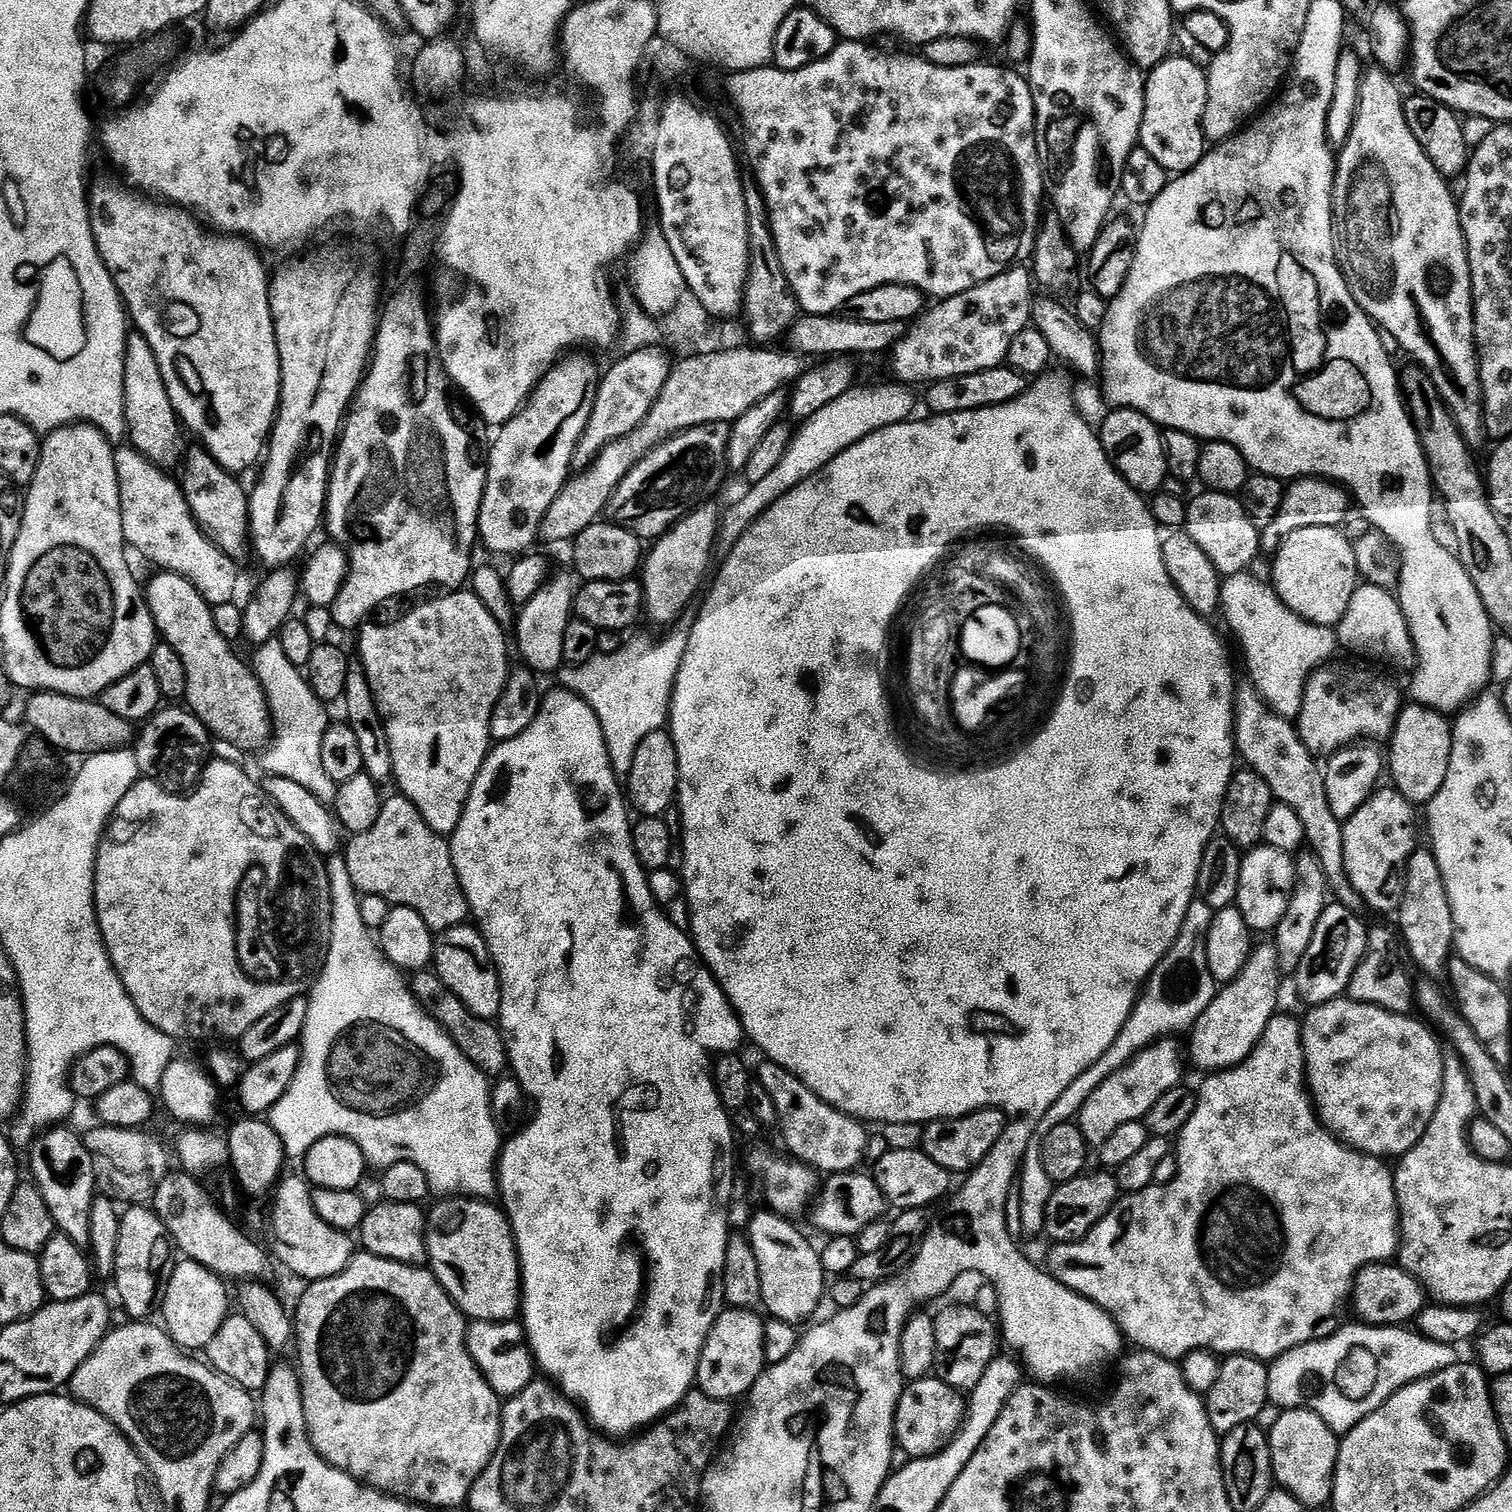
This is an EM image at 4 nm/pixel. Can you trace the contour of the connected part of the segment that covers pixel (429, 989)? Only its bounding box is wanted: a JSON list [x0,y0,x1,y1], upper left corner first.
[410,970,509,1078]

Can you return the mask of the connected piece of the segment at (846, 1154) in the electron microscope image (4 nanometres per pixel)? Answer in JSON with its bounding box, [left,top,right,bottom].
[754,1058,868,1174]

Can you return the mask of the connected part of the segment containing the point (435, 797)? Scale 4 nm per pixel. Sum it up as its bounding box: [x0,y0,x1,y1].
[359,590,510,834]

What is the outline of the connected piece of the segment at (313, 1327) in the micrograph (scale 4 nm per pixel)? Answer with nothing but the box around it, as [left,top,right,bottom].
[294,1251,502,1509]

